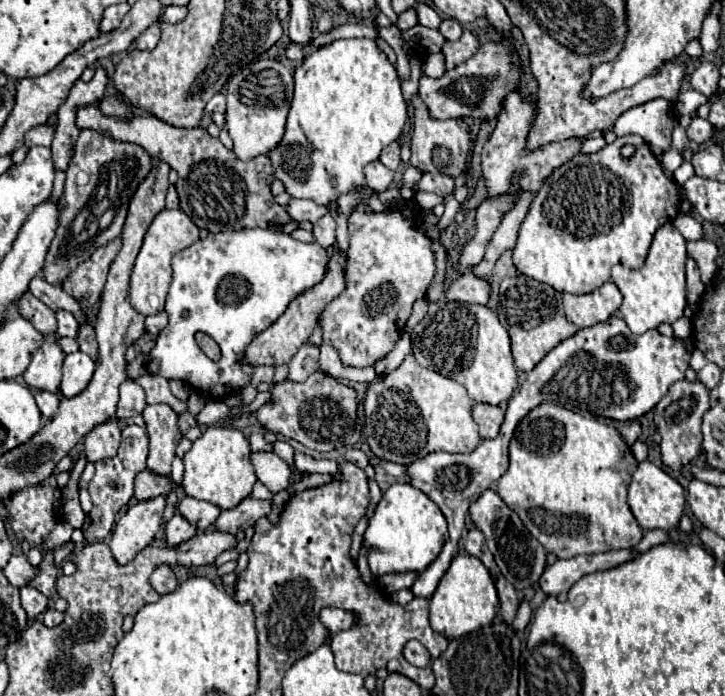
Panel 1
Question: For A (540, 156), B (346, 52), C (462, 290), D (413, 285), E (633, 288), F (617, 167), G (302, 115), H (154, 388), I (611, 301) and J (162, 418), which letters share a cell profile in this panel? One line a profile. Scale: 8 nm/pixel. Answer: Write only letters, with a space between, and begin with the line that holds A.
A
B G
C
D
E
F
H
I
J

